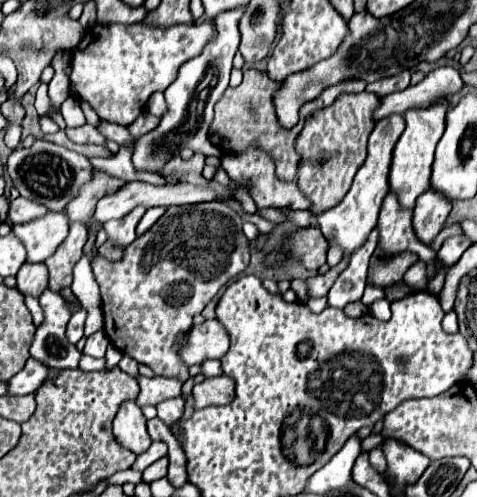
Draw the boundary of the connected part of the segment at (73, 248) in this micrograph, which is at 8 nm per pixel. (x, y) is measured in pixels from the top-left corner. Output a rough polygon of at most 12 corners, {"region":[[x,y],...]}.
{"region":[[71,222],[67,238],[45,262],[49,288],[61,292],[73,282],[83,256],[85,226]]}

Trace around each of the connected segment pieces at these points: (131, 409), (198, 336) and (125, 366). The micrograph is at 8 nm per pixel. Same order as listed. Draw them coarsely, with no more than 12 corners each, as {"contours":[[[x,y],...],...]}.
{"contours":[[[129,400],[113,420],[115,440],[141,454],[151,446],[141,408]],[[217,320],[187,334],[181,348],[187,366],[221,360],[229,334]],[[123,354],[119,368],[137,378],[138,364],[130,356]]]}

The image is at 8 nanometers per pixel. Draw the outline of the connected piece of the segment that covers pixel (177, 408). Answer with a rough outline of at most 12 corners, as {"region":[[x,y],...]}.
{"region":[[179,396],[157,405],[168,426],[180,419],[185,402]]}

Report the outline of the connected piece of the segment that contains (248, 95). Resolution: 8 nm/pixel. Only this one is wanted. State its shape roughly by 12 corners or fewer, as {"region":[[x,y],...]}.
{"region":[[245,70],[215,106],[209,140],[225,154],[251,142],[267,150],[279,180],[301,160],[293,130],[277,126],[265,72]]}

